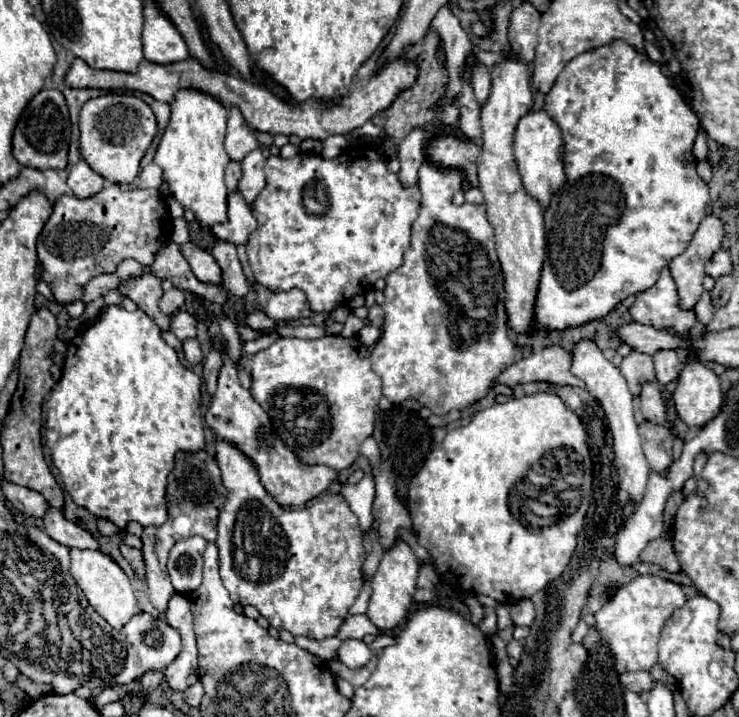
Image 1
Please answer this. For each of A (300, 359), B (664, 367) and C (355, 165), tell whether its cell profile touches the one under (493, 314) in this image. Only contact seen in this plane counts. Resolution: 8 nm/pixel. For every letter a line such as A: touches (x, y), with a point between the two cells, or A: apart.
A: touches (374, 372)
B: apart
C: touches (410, 233)

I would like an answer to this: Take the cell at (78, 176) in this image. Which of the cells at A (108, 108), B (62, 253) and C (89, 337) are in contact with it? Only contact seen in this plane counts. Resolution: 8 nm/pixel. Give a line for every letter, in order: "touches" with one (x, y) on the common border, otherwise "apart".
A: touches (94, 170)
B: touches (88, 196)
C: apart

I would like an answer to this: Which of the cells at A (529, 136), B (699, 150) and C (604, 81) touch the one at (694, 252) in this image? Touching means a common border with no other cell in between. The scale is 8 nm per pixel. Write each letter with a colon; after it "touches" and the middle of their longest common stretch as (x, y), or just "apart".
A: apart
B: apart
C: touches (690, 240)

